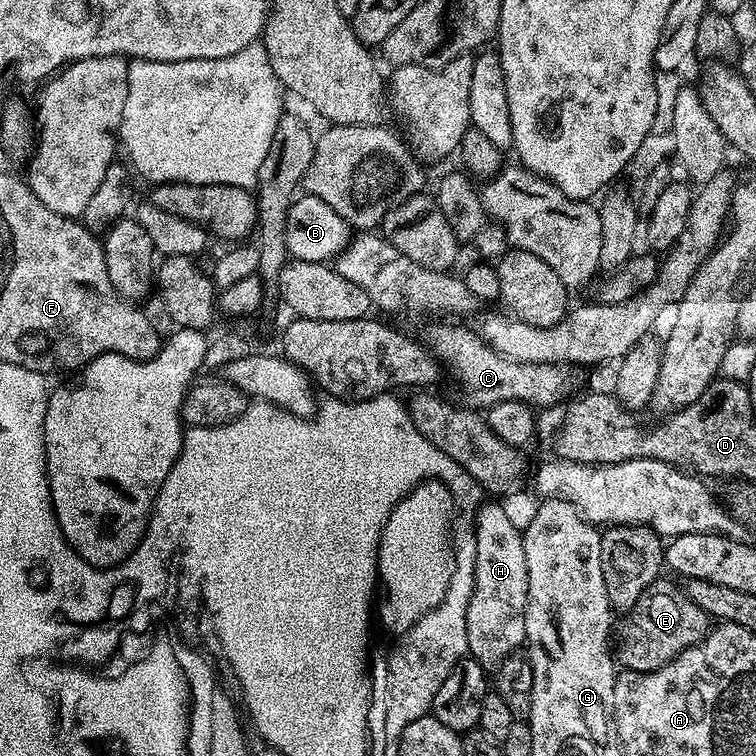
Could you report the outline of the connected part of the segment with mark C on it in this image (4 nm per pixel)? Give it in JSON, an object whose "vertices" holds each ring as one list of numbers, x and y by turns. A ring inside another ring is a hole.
{"vertices":[[436,324,428,332,427,347,436,353,445,365,452,367,458,383,468,395,467,403,487,410,498,402,526,400,533,406,556,406,564,396,568,380,559,364,527,364,516,362,494,351,480,337,479,331,463,328,460,324]]}

